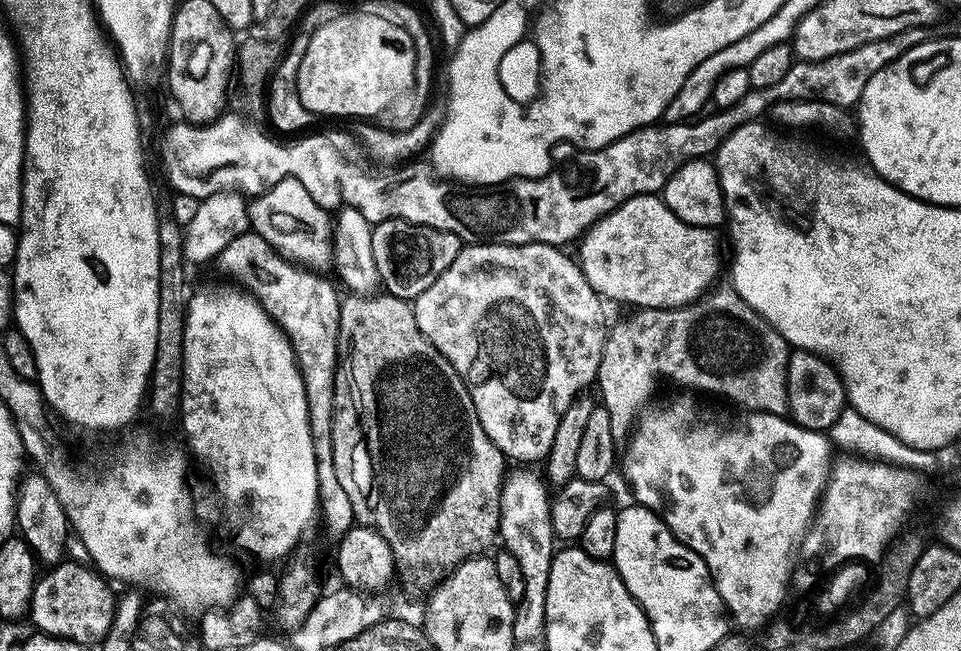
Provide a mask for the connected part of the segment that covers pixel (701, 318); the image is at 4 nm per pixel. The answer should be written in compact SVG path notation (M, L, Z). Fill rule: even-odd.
M717 287L688 304L685 308L642 308L633 311L629 320L620 320L608 330L608 341L602 350L602 362L596 375L602 407L610 414L610 430L617 442L629 435L634 417L641 411L644 399L656 386L656 379L665 376L678 384L713 392L716 396L729 396L733 405L750 412L769 412L775 416L788 416L788 387L786 370L790 345L757 312L736 293L735 288Z

